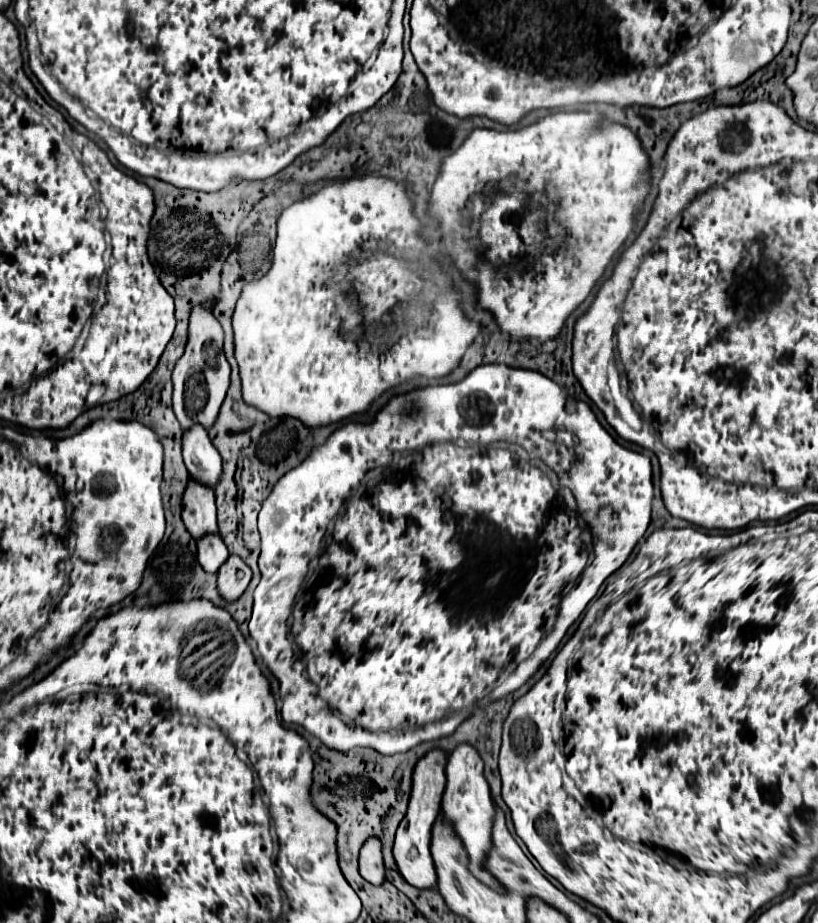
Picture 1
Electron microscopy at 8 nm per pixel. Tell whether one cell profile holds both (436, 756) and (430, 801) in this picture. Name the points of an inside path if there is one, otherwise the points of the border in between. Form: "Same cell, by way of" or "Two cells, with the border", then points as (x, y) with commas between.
Same cell, by way of (431, 777)

